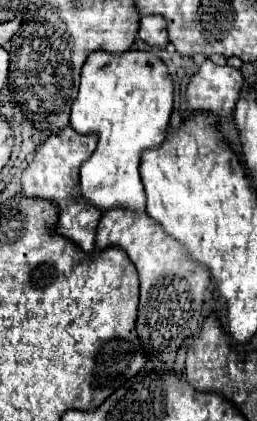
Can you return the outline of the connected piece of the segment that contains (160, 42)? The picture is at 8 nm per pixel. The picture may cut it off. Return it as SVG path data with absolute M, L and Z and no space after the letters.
M142 16L138 36L152 48L166 48L166 44L170 42L168 24L162 16Z

